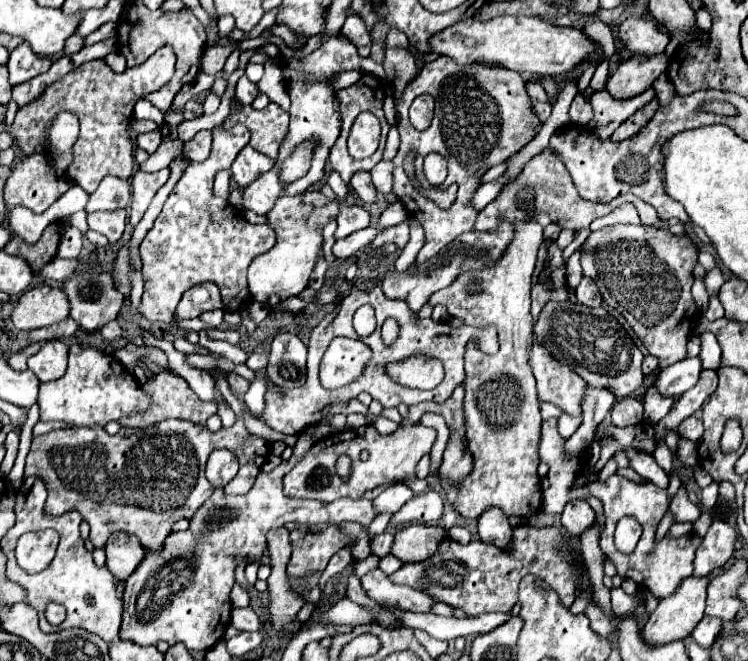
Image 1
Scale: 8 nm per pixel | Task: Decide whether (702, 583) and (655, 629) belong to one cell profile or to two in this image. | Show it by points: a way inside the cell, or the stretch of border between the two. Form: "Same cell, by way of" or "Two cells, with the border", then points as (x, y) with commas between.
Same cell, by way of (676, 603)

